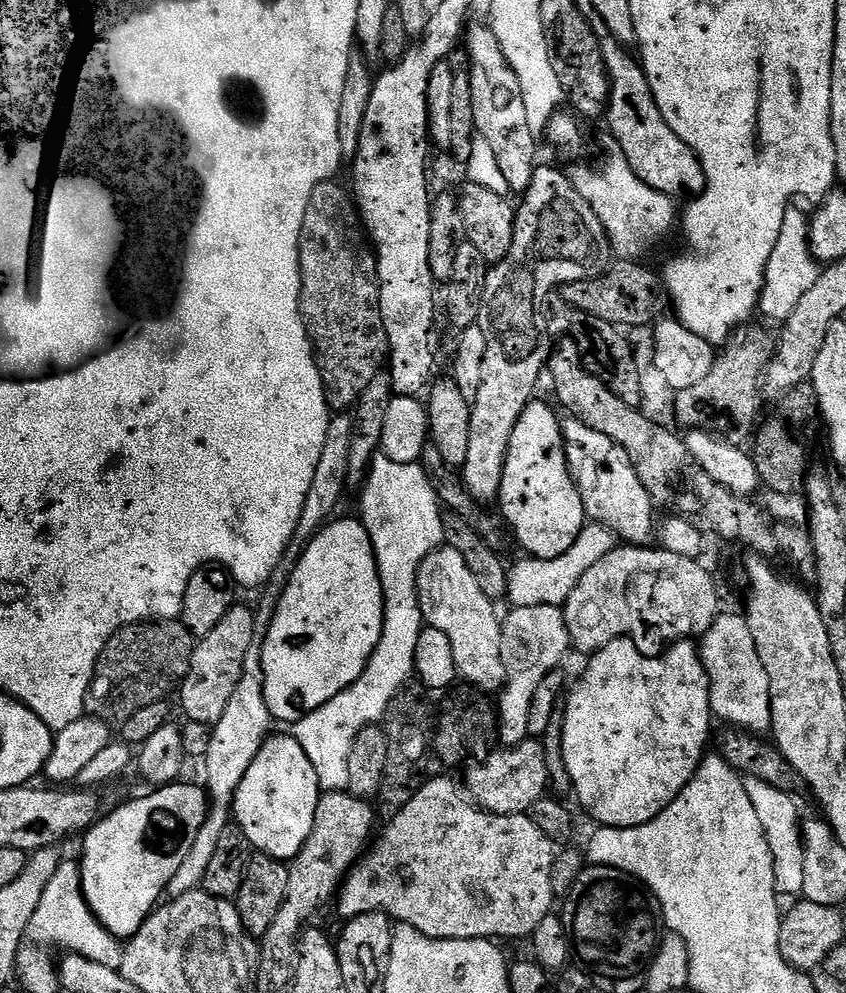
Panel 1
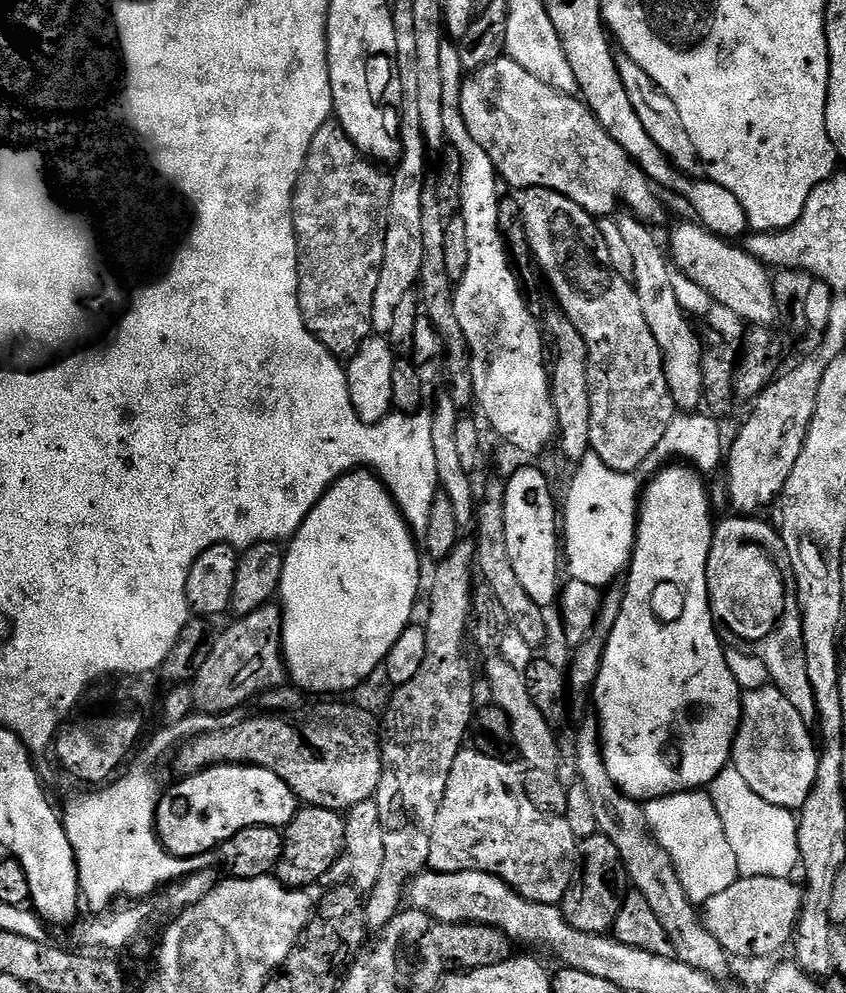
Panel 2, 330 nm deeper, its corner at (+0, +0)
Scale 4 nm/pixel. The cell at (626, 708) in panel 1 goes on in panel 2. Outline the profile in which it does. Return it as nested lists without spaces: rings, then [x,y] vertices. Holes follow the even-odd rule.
[[[691,466],[676,467],[680,468],[666,468],[658,473],[643,489],[640,515],[636,521],[636,549],[632,552],[632,563],[626,569],[628,586],[625,586],[623,591],[624,602],[618,622],[614,624],[614,630],[609,634],[604,645],[602,666],[594,689],[596,708],[600,711],[598,731],[604,749],[606,770],[610,770],[610,778],[614,778],[618,790],[622,790],[631,800],[641,802],[672,796],[675,792],[707,789],[712,780],[718,778],[720,771],[729,767],[732,759],[732,743],[735,742],[736,732],[740,729],[742,689],[738,686],[738,682],[734,682],[734,674],[730,674],[728,652],[720,639],[718,625],[712,615],[712,604],[708,601],[706,566],[710,558],[714,531],[714,519],[712,520],[714,505],[710,499],[710,488],[709,485],[704,485],[705,477],[695,468]]]

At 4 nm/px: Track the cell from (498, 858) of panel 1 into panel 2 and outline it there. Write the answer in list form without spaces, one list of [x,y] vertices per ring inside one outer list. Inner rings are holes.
[[[461,750],[458,758],[454,758],[454,766],[450,766],[450,778],[446,782],[446,794],[442,794],[442,806],[438,806],[438,822],[434,822],[434,834],[430,838],[428,868],[433,872],[489,872],[491,876],[505,880],[517,894],[530,902],[559,905],[568,893],[573,875],[578,868],[578,841],[563,816],[542,814],[534,807],[534,802],[530,802],[530,798],[526,798],[521,773],[519,771],[516,773],[511,768],[512,766],[509,761],[490,758],[475,750]]]

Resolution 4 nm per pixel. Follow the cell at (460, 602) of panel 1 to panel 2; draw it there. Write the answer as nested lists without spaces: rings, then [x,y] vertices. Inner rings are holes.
[[[503,658],[489,660],[492,660],[488,664],[488,688],[492,691],[491,699],[510,718],[519,759],[524,759],[528,768],[556,772],[556,763],[560,760],[560,748],[556,745],[557,733],[546,722],[546,718],[542,718],[542,710],[534,706],[534,698],[530,698],[523,671],[515,669]]]

